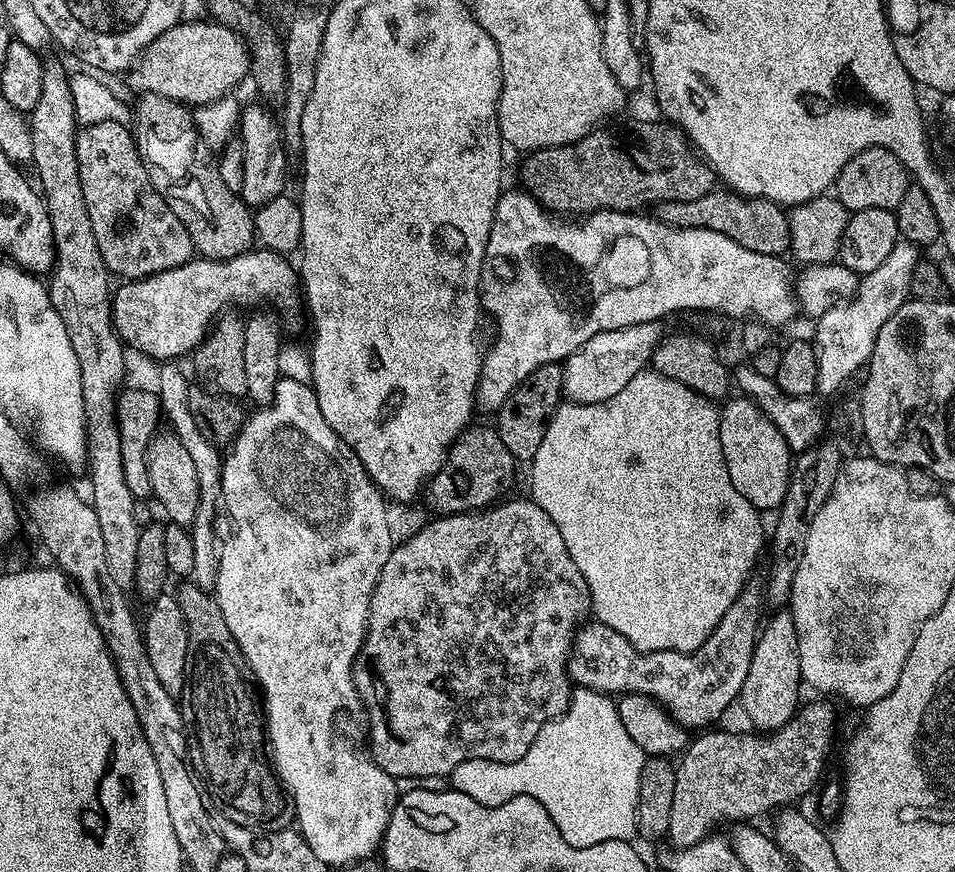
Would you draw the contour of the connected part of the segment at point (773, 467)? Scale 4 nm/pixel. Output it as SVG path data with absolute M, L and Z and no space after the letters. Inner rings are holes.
M729 399L720 408L722 454L726 462L726 470L730 474L730 482L734 482L738 491L756 509L779 509L786 498L788 479L794 463L794 453L789 448L786 438L782 438L778 426L774 426L774 422L770 422L768 415L753 400L735 399Z

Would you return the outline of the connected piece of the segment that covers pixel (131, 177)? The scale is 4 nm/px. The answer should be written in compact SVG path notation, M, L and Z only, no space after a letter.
M103 120L102 122L83 125L76 135L75 154L78 156L79 182L82 183L82 194L86 201L86 210L89 211L90 224L94 229L94 236L98 241L99 253L102 254L103 262L107 266L111 275L122 276L121 279L140 279L142 277L153 276L154 273L165 272L167 269L177 268L185 264L186 261L193 257L195 248L192 244L189 231L182 224L182 220L169 208L169 204L156 192L155 183L148 178L150 177L147 165L143 157L136 148L135 137L131 129L125 123L116 120Z

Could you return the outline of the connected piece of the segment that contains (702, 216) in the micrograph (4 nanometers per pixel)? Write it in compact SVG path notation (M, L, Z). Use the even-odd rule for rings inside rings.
M713 190L702 198L690 201L665 200L663 204L655 205L654 216L675 228L718 230L726 234L726 238L734 238L738 246L746 246L746 250L758 250L758 254L783 257L789 251L792 239L788 215L781 205L772 200L738 196L731 190Z

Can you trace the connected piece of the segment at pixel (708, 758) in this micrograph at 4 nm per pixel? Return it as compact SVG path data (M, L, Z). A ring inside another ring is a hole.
M816 698L820 700L814 700L807 704L803 703L799 709L797 709L795 715L791 717L786 723L780 728L777 728L775 732L761 733L761 732L749 732L750 734L738 734L736 732L712 732L716 730L708 730L701 733L700 736L696 737L685 747L683 751L684 755L680 762L677 761L675 765L675 784L674 784L674 795L672 801L672 809L670 815L669 830L667 832L667 839L672 840L675 847L688 848L690 845L696 844L698 841L705 839L711 832L709 832L714 824L718 822L728 822L730 820L736 820L732 822L744 822L747 820L754 820L754 817L760 815L764 810L771 810L791 805L795 803L796 799L806 795L812 791L814 786L817 784L828 758L828 752L832 746L834 740L834 734L836 732L836 712L833 706L824 701L827 699Z

